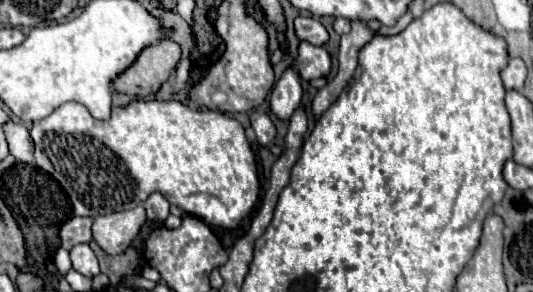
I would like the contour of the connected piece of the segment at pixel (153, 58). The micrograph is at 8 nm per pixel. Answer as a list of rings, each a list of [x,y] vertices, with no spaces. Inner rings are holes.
[[[161,38],[139,52],[137,60],[113,80],[113,88],[131,96],[149,96],[153,94],[153,74],[157,92],[175,70],[179,56],[181,48],[171,38]]]

